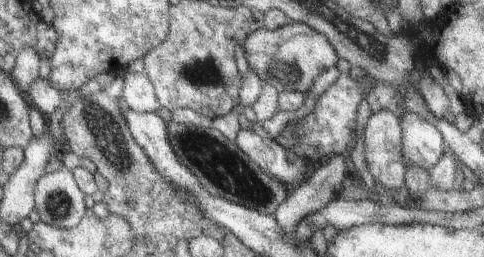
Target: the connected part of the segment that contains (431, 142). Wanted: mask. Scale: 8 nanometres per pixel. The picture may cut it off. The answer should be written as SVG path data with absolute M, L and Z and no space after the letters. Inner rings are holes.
M418 113L401 114L401 153L406 165L430 170L443 155L445 148L441 132Z

